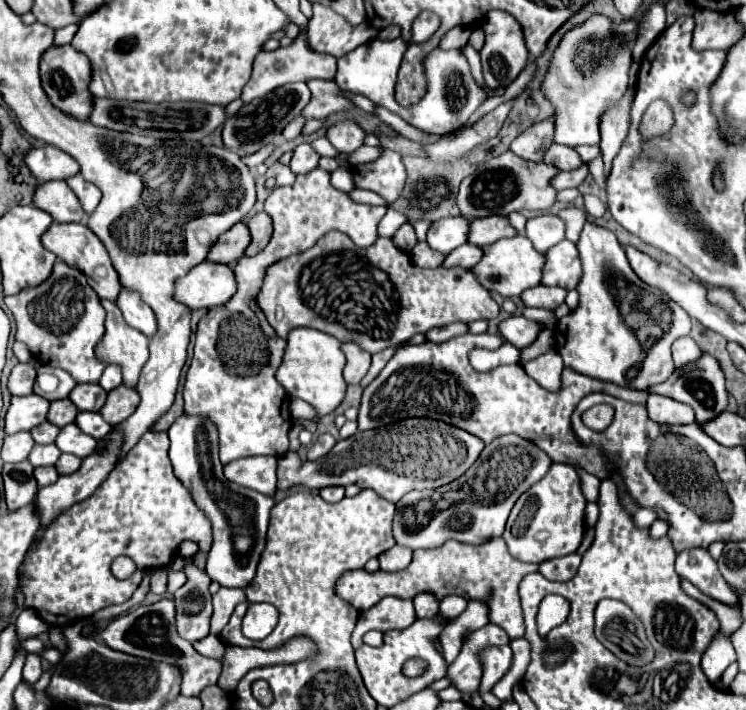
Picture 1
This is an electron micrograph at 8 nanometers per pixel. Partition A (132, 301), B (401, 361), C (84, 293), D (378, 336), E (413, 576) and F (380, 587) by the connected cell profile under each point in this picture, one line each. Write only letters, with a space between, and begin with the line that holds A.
A
B
C
D
E F

